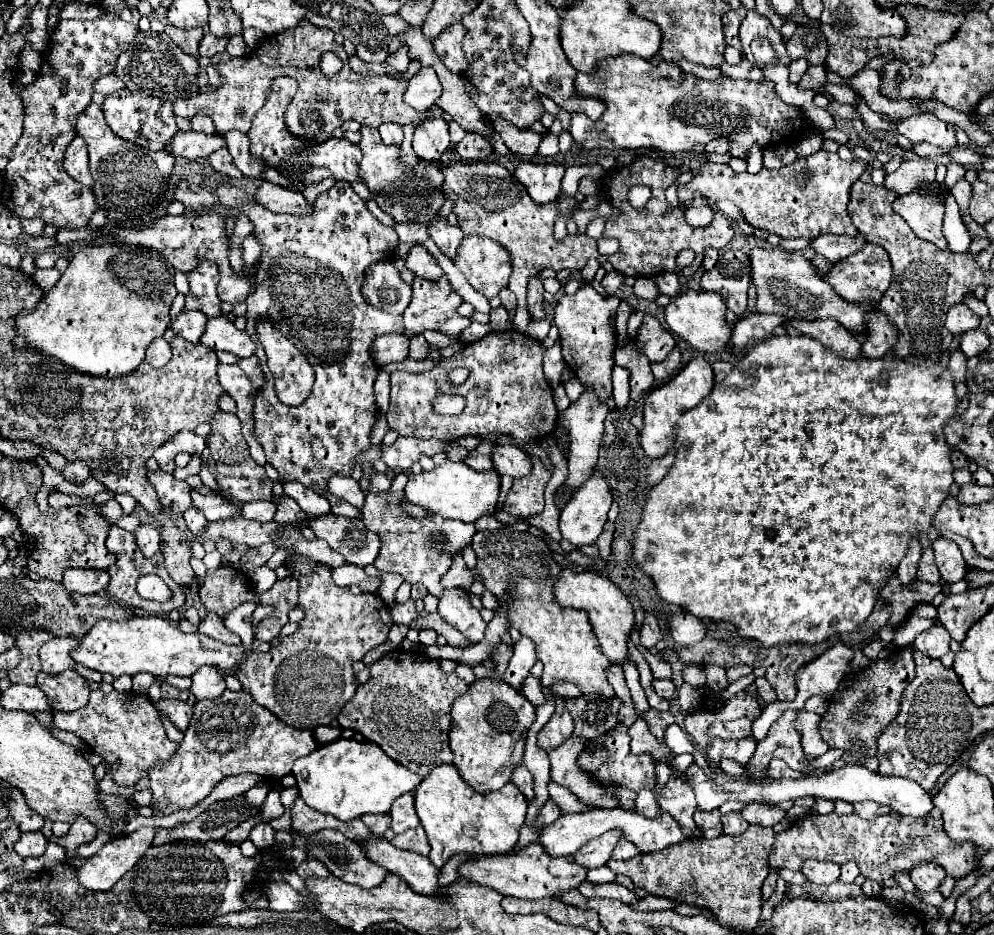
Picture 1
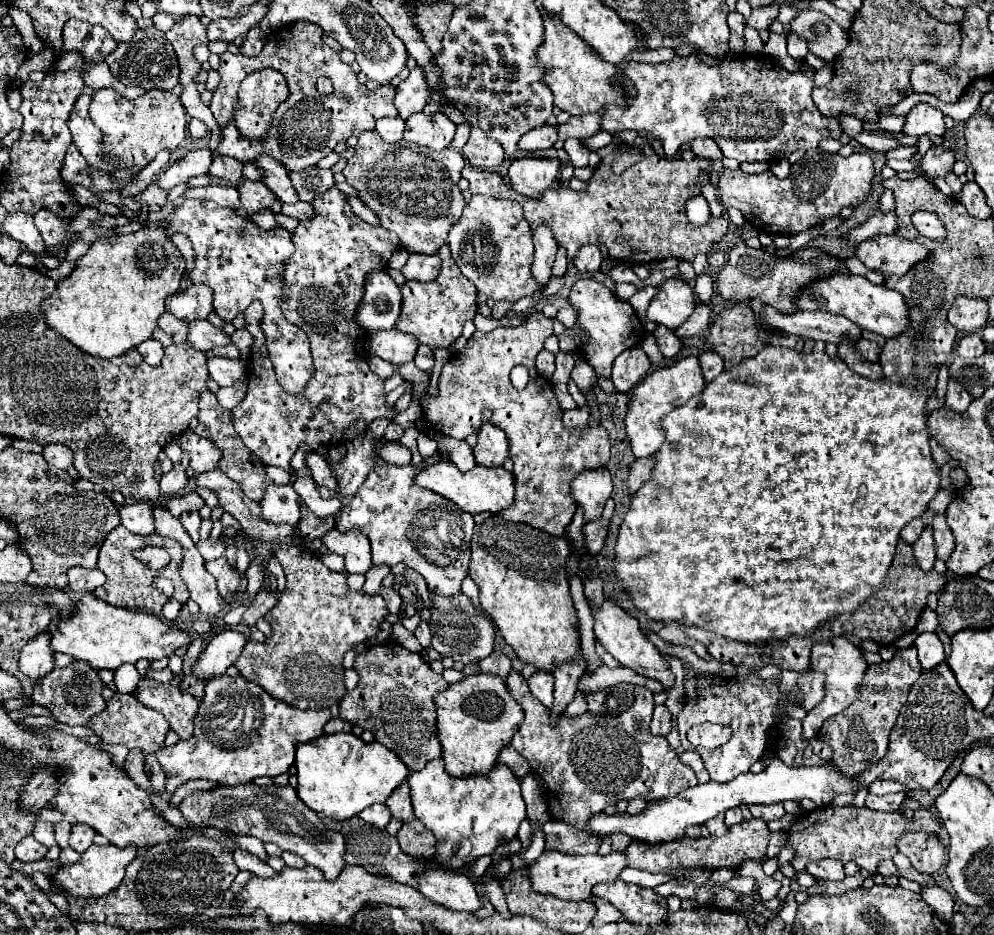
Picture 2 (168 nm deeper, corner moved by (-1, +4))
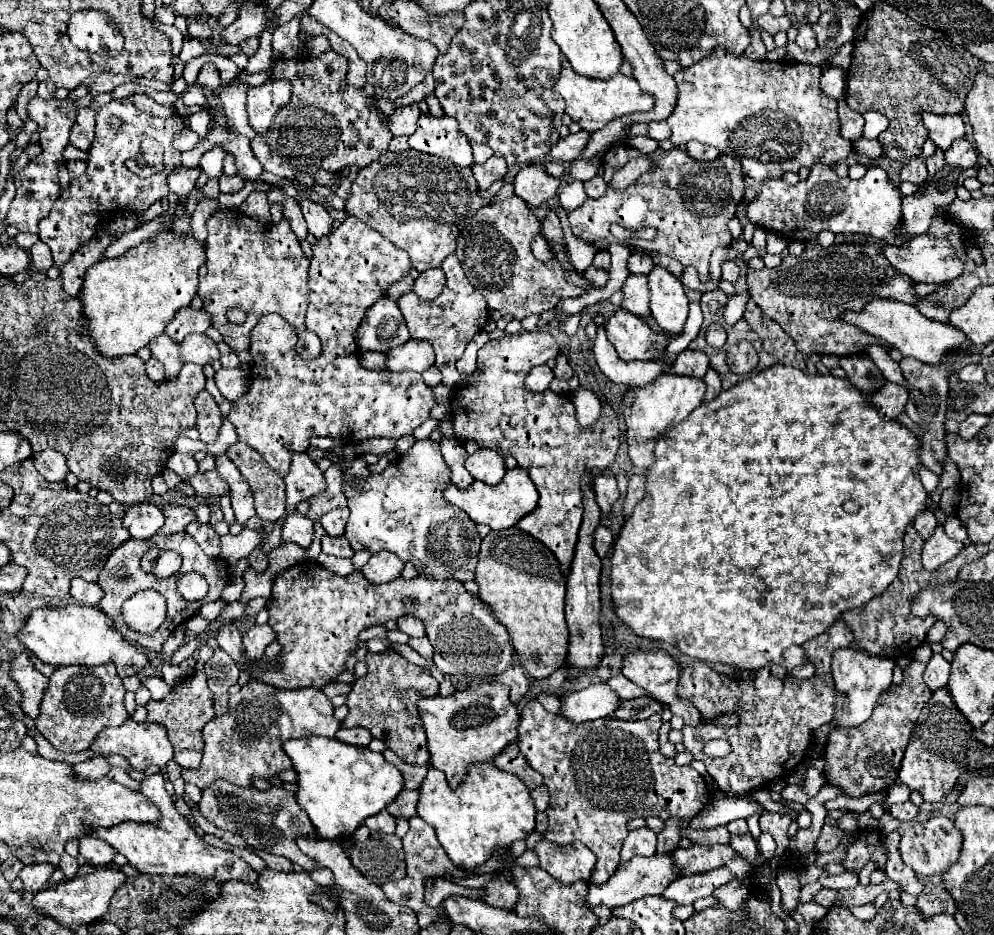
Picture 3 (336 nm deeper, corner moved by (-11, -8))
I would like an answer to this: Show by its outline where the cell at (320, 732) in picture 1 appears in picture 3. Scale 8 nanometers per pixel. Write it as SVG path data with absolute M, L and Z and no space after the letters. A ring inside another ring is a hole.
M340 727L340 731L336 733L336 739L342 741L342 743L348 743L348 745L368 745L372 741L372 735L368 729L362 729L362 727L356 727L356 729L344 729Z

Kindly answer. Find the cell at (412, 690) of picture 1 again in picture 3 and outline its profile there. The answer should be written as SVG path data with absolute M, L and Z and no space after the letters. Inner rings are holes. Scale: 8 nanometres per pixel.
M386 649L384 653L368 653L366 667L368 673L352 683L352 691L346 697L350 713L342 721L342 727L364 727L372 733L372 737L382 737L384 745L402 761L412 765L430 765L428 739L418 713L418 701L438 695L438 681L426 669L408 663L394 649Z

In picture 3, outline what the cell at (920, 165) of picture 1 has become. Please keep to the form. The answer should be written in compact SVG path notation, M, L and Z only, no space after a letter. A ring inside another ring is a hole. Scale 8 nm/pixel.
M966 135L964 139L956 141L946 153L944 153L944 161L946 165L954 165L962 171L970 169L970 167L976 167L976 161L978 161L978 155L976 155L976 147L972 143L972 137Z

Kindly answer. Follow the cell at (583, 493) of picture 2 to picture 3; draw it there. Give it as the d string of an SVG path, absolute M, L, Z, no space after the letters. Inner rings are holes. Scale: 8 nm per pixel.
M600 475L594 479L594 493L596 493L596 503L602 509L602 515L608 515L612 511L614 501L620 497L616 479L610 475Z

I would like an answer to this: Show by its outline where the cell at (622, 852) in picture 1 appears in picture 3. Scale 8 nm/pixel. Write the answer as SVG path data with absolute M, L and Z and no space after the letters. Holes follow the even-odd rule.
M528 699L522 709L522 721L518 725L518 747L526 761L544 777L544 785L550 791L550 805L546 809L548 829L546 839L568 845L582 841L598 857L596 871L590 881L608 881L618 863L620 849L628 835L628 821L634 817L660 817L680 815L688 819L711 800L702 775L692 767L678 767L674 759L664 757L658 749L658 729L662 725L660 713L644 721L620 721L614 717L602 717L590 723L582 723L582 739L578 739L580 727L558 715L548 713L536 699Z

